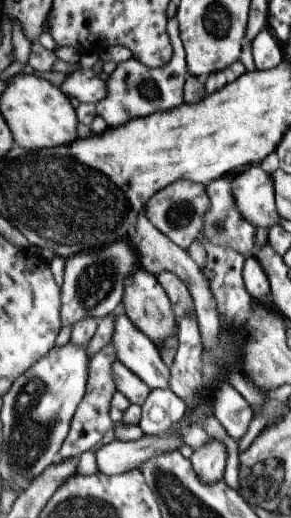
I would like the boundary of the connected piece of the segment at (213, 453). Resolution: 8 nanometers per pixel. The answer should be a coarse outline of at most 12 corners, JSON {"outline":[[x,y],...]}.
{"outline":[[209,437],[188,459],[202,482],[223,477],[227,452]]}

